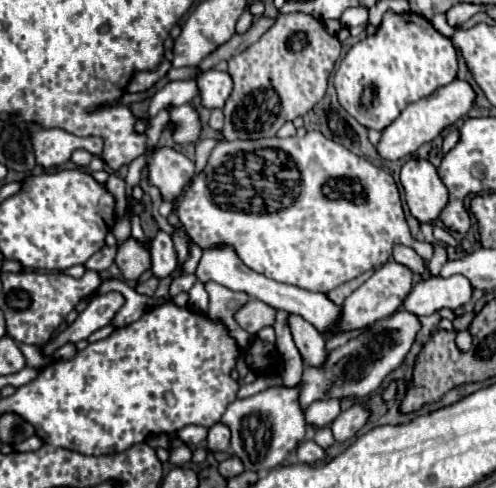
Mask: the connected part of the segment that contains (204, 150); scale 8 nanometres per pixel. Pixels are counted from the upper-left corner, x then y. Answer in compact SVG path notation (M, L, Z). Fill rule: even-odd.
M204 139L204 141L198 141L198 143L196 143L196 173L202 171L202 167L206 165L206 159L208 159L208 155L210 155L210 149L214 147L212 141L214 141L214 139Z

